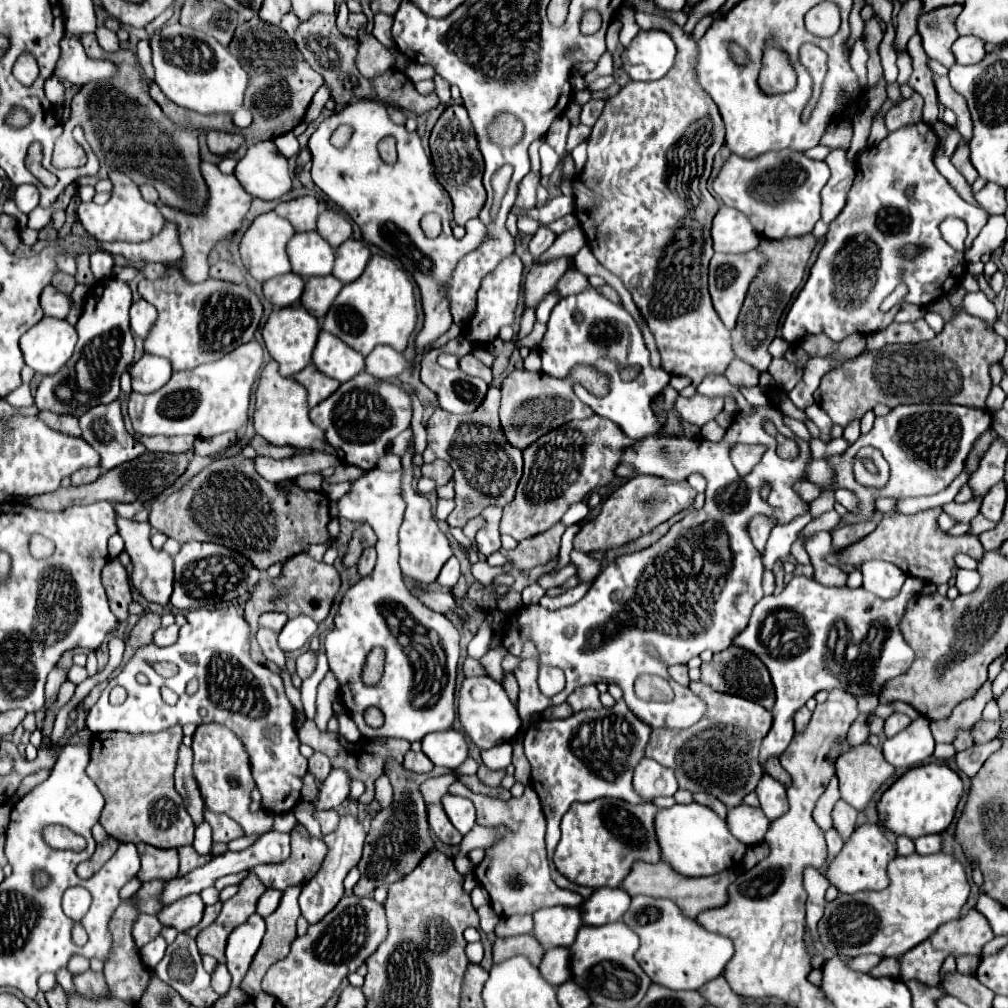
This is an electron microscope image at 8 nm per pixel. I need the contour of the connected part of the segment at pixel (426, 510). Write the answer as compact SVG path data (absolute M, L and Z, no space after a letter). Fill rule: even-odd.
M409 449L401 455L401 464L404 470L402 497L406 502L406 509L403 525L399 529L399 549L401 549L399 565L401 565L401 571L403 571L405 577L415 579L419 583L433 583L437 579L441 567L445 565L445 561L453 555L451 541L439 529L439 525L437 525L437 521L435 521L435 517L433 516L431 503L424 496L417 493L411 485L413 469L411 469L411 451Z

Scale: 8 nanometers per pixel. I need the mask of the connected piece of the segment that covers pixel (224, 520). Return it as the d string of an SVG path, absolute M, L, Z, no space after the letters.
M241 455L237 457L221 457L209 467L205 467L201 473L197 473L181 491L169 495L163 501L153 501L149 509L149 523L153 529L165 533L167 537L187 543L187 541L209 541L217 545L225 545L227 549L233 549L261 569L267 571L273 563L283 561L287 557L293 557L305 549L309 543L325 543L331 545L331 535L327 531L327 525L331 521L329 515L329 499L323 493L311 493L299 489L295 483L291 483L291 495L285 497L277 491L275 483L265 481L253 467L251 459L245 459Z

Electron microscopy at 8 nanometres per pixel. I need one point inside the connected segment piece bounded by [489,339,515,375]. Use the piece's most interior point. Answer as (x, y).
(500, 348)

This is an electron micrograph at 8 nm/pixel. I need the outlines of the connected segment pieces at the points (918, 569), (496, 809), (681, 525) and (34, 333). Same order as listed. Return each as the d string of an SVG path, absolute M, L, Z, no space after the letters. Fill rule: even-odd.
M933 507L927 511L919 511L915 515L901 515L901 513L891 513L891 517L885 515L877 525L877 529L869 533L869 537L863 537L863 541L857 545L851 545L849 549L845 549L845 553L833 553L833 557L841 565L853 565L853 567L859 567L871 559L881 559L899 567L905 575L925 579L933 585L947 583L957 569L953 561L957 553L967 553L969 557L979 561L985 549L975 535L963 535L963 537L945 535L937 525L939 513L941 509Z
M455 781L449 787L449 793L463 795L475 803L476 823L482 826L498 827L505 825L507 833L497 845L491 845L485 849L485 857L479 863L481 873L479 883L485 885L491 897L491 907L499 917L509 915L531 915L541 907L553 907L553 905L565 905L565 907L579 907L583 897L575 891L559 889L549 873L549 863L545 857L545 817L541 811L541 803L537 793L531 785L525 787L525 793L521 797L511 797L509 801L495 799L489 795L477 795L469 791L463 783Z
M757 405L753 413L739 411L737 417L733 419L731 429L725 433L725 439L721 443L711 443L711 441L705 441L705 439L653 435L651 439L639 443L635 449L629 449L623 455L621 463L631 463L637 473L661 475L661 477L667 477L667 479L673 479L673 481L681 481L689 473L695 473L695 471L705 475L705 479L707 479L705 507L701 511L689 513L687 519L677 521L669 529L669 533L665 537L661 537L657 543L653 543L651 547L647 547L643 551L637 551L637 553L631 553L631 555L623 555L617 561L613 561L595 579L595 583L587 591L587 595L581 601L577 601L575 605L557 609L557 611L549 611L541 605L523 605L519 611L515 611L511 615L511 619L507 619L507 623L503 627L503 647L507 651L511 651L511 655L515 655L515 657L521 655L521 647L523 647L525 639L533 639L537 649L539 649L539 661L523 659L523 661L519 661L517 669L513 669L513 675L519 683L519 705L517 705L517 709L519 709L519 715L523 719L523 729L529 725L531 713L541 713L547 707L561 705L561 703L567 701L569 693L573 693L577 687L597 685L597 683L615 683L615 685L619 685L623 689L623 699L627 701L631 711L639 719L643 719L647 725L651 725L653 729L657 729L657 727L689 727L689 725L693 725L695 721L701 719L701 715L705 711L705 705L697 703L695 695L687 687L675 683L669 677L667 667L669 665L685 665L691 657L697 657L705 649L709 649L713 653L727 649L731 645L731 641L745 629L753 605L763 597L763 589L761 589L763 565L761 565L761 555L755 553L755 547L753 547L751 537L747 533L749 521L757 515L765 515L775 523L789 523L795 517L809 511L809 503L805 503L797 495L793 485L797 481L807 479L807 467L811 463L811 449L809 449L809 443L799 439L783 423L781 409L777 409L775 405ZM765 419L771 419L777 425L777 431L781 435L791 437L791 439L797 441L797 445L801 449L799 457L793 459L793 461L785 461L775 453L777 447L767 445L767 451L765 451L763 459L753 467L753 471L749 475L741 477L735 471L735 467L731 465L729 447L733 443L763 443L765 445L771 439L761 429L761 423ZM661 449L667 449L671 461L661 459ZM765 485L769 485L769 497L767 499L761 497L761 489ZM647 643L657 647L659 659L653 659L645 653ZM539 663L555 665L565 673L567 685L561 693L557 693L553 697L541 695L541 691L537 687ZM643 673L655 673L655 675L665 677L673 687L673 693L675 693L673 701L669 701L669 703L649 703L649 701L641 701L639 697L635 697L633 681L635 681L635 677L639 677Z
M43 317L19 341L25 363L41 375L57 373L73 355L77 331L65 319Z

